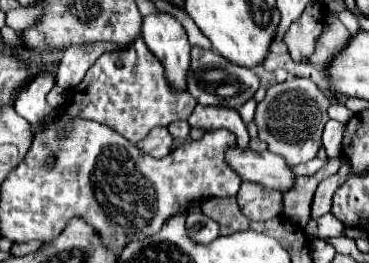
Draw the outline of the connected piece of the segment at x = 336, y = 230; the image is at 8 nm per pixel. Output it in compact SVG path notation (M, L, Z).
M327 213L319 219L311 219L305 225L305 233L317 239L331 239L331 237L339 237L343 233L345 225L341 221L337 221L337 217L333 217L333 213Z

